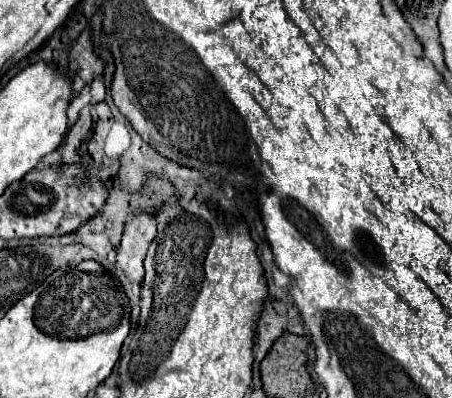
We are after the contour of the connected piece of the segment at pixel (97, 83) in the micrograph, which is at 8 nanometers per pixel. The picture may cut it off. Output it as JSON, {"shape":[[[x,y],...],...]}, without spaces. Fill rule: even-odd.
{"shape":[[[95,78],[89,84],[89,90],[91,90],[91,102],[103,102],[105,100],[105,84],[101,78]]]}

